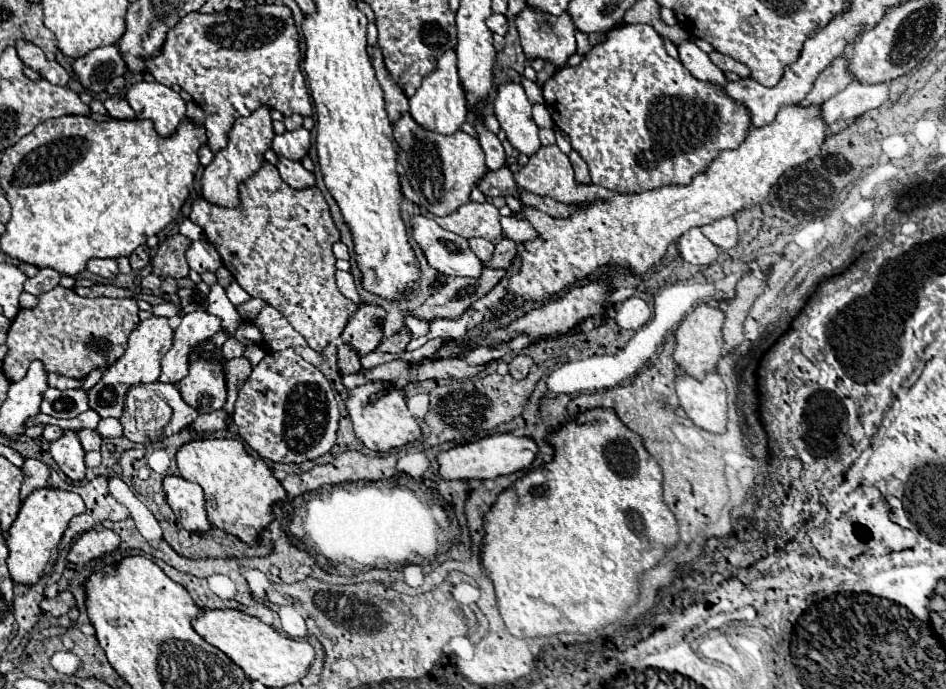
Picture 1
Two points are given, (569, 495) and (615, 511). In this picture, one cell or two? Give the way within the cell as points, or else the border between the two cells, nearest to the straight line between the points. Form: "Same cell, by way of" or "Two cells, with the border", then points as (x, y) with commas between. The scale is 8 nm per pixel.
Same cell, by way of (592, 499)

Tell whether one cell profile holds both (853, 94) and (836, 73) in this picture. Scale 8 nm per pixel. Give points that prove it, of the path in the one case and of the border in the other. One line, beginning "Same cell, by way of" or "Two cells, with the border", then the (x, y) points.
Two cells, with the border (820, 106), (824, 101), (831, 99), (853, 82)

